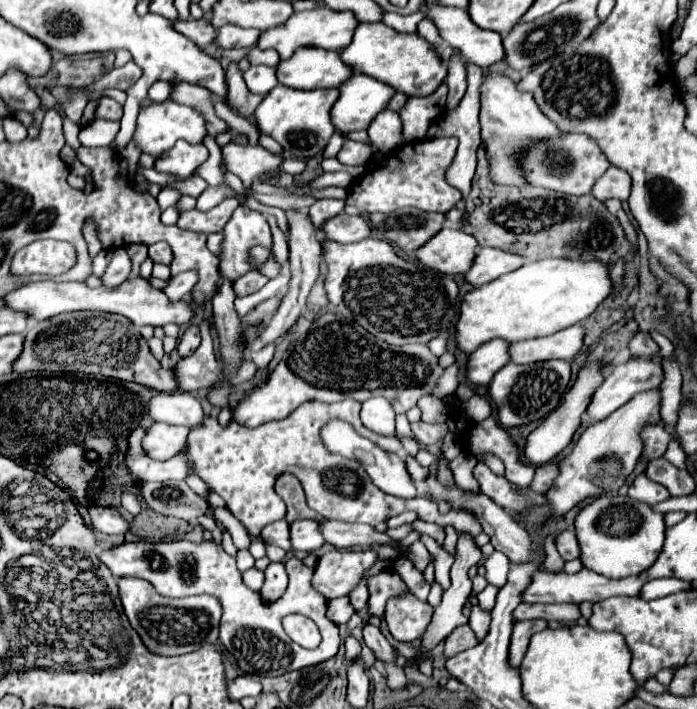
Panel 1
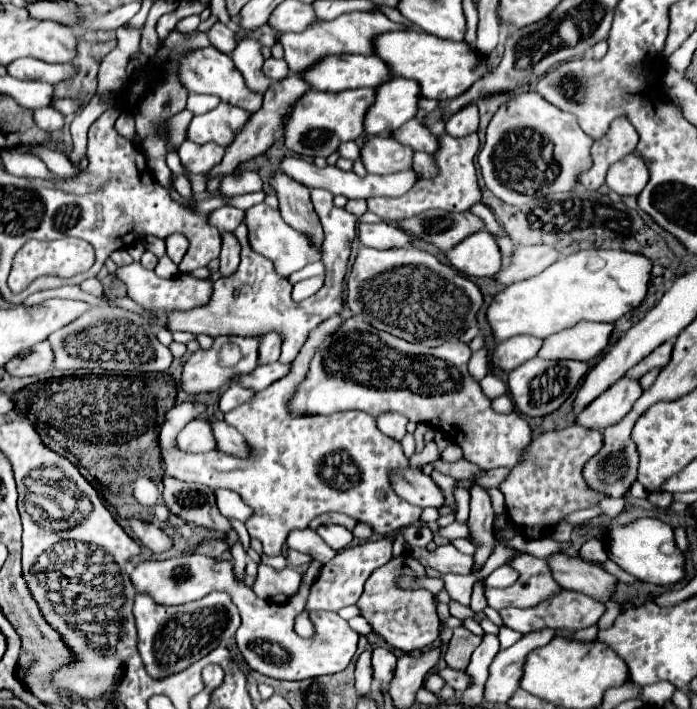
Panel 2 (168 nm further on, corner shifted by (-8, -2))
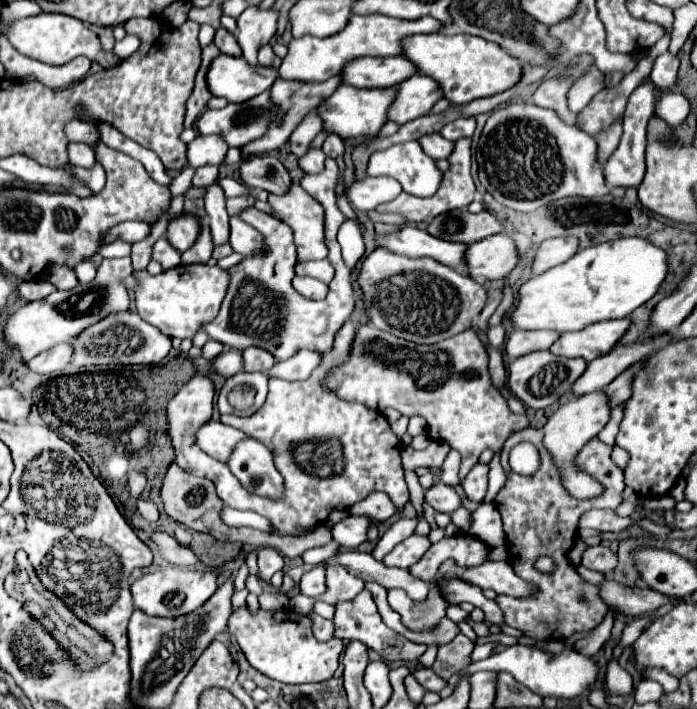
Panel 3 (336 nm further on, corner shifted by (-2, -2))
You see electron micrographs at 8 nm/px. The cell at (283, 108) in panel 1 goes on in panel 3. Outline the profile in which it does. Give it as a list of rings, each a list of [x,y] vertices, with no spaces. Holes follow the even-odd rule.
[[[341,85],[317,111],[323,117],[325,129],[329,133],[339,135],[341,139],[351,137],[371,137],[381,131],[381,127],[387,123],[387,111],[397,95],[397,87],[387,89],[357,89],[351,85]]]

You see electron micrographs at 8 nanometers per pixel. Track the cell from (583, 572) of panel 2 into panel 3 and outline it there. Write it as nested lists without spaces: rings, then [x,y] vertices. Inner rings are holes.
[[[611,579],[601,583],[599,587],[601,587],[601,597],[607,601],[607,605],[615,607],[619,613],[625,613],[625,615],[653,613],[663,605],[679,605],[681,603],[677,597],[661,595],[653,589],[623,587]]]

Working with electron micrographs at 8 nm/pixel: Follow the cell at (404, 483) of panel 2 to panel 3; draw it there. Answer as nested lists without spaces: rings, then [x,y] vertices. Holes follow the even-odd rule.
[[[437,483],[431,489],[425,491],[425,499],[429,501],[429,505],[435,511],[447,513],[451,515],[453,511],[457,511],[461,507],[461,497],[457,495],[457,491],[445,483]]]

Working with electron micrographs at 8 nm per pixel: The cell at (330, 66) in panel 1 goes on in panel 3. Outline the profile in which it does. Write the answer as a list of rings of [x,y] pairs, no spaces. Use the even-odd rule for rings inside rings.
[[[361,57],[353,59],[351,63],[345,65],[341,71],[343,83],[353,85],[353,87],[393,87],[403,83],[405,79],[413,77],[417,73],[417,67],[413,61],[399,57]]]

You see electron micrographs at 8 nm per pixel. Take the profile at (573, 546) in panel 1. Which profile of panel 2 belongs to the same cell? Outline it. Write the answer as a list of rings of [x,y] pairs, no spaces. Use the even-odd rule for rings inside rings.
[[[587,539],[579,549],[579,557],[585,561],[591,561],[591,563],[603,563],[607,559],[607,549],[605,549],[603,541]]]

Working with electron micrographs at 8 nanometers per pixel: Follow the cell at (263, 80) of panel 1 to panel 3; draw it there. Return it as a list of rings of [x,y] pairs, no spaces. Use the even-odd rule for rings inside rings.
[[[269,43],[265,47],[261,47],[261,51],[259,51],[259,65],[263,65],[263,67],[275,67],[275,69],[281,65],[281,59],[273,53]]]

